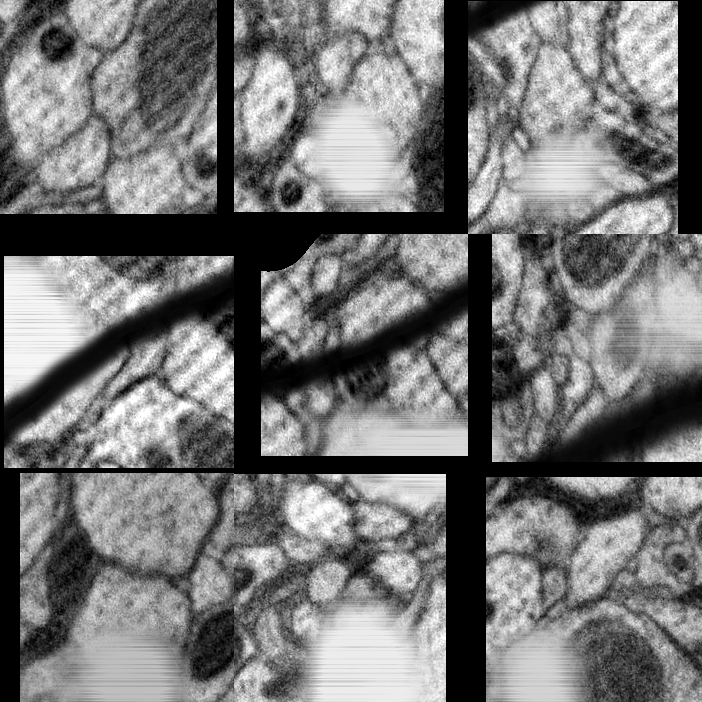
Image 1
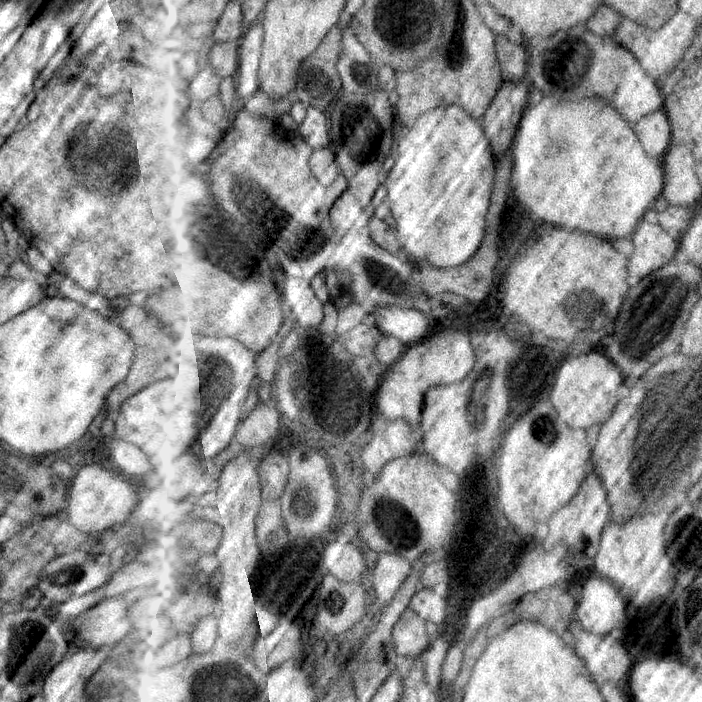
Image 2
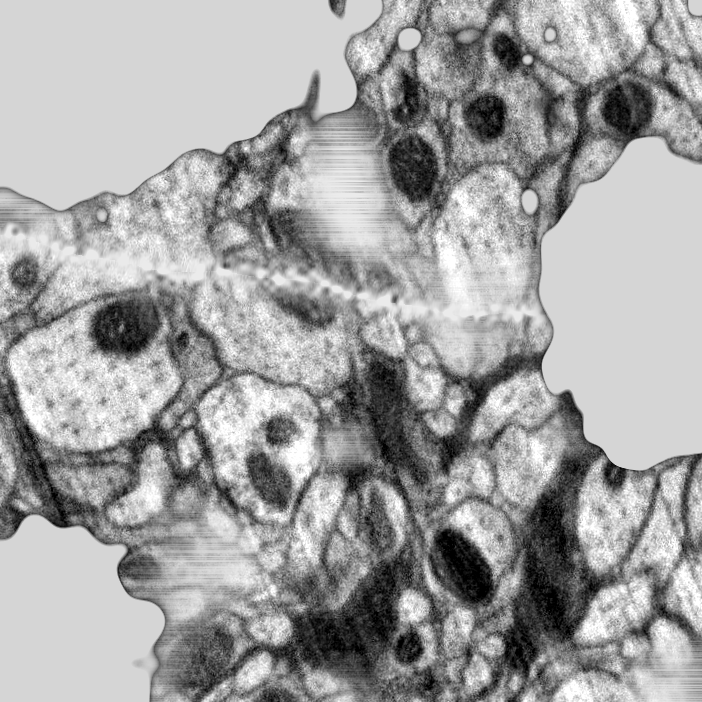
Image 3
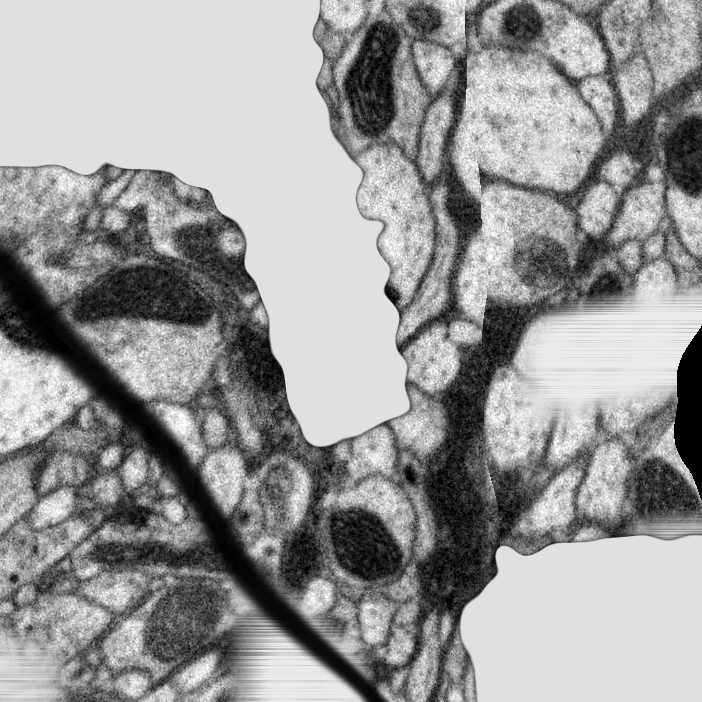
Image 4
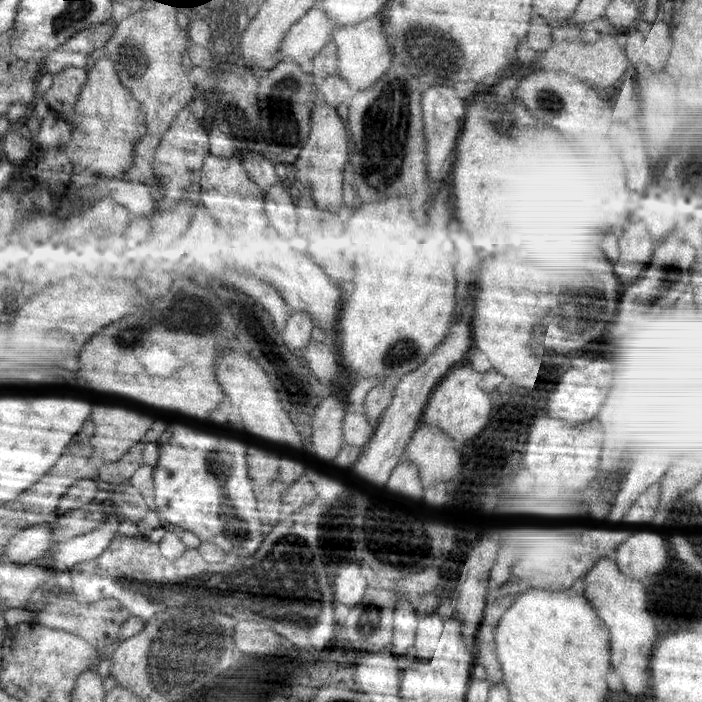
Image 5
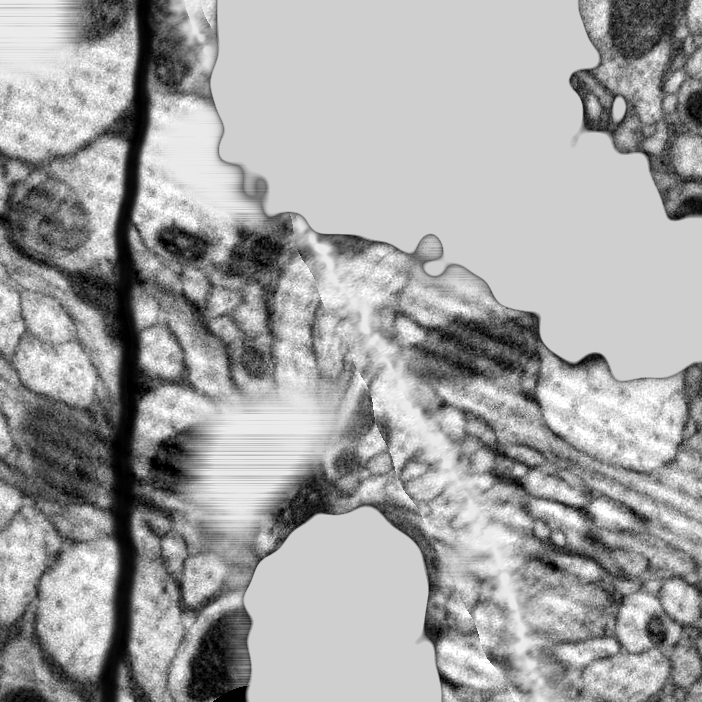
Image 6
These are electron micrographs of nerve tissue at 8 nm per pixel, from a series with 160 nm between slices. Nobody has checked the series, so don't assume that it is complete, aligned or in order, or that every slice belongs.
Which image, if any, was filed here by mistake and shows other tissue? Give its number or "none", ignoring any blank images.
none

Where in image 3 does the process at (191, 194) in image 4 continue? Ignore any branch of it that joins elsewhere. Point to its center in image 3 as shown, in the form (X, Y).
(305, 132)

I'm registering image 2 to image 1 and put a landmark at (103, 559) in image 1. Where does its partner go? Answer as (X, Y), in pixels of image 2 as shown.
(550, 232)

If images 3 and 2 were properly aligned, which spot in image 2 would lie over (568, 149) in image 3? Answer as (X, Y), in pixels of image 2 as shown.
(511, 100)

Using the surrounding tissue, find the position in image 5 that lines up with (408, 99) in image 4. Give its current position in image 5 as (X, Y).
(431, 138)

